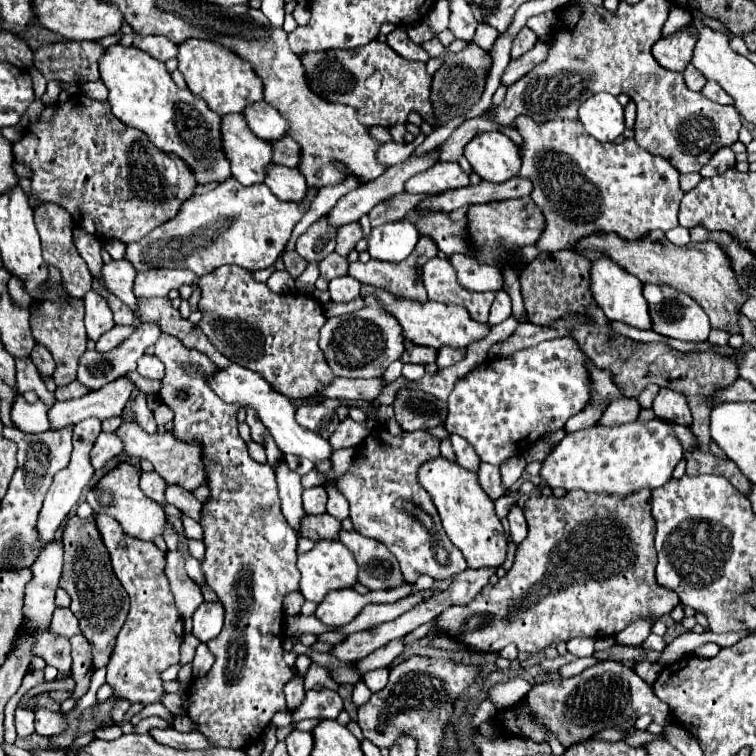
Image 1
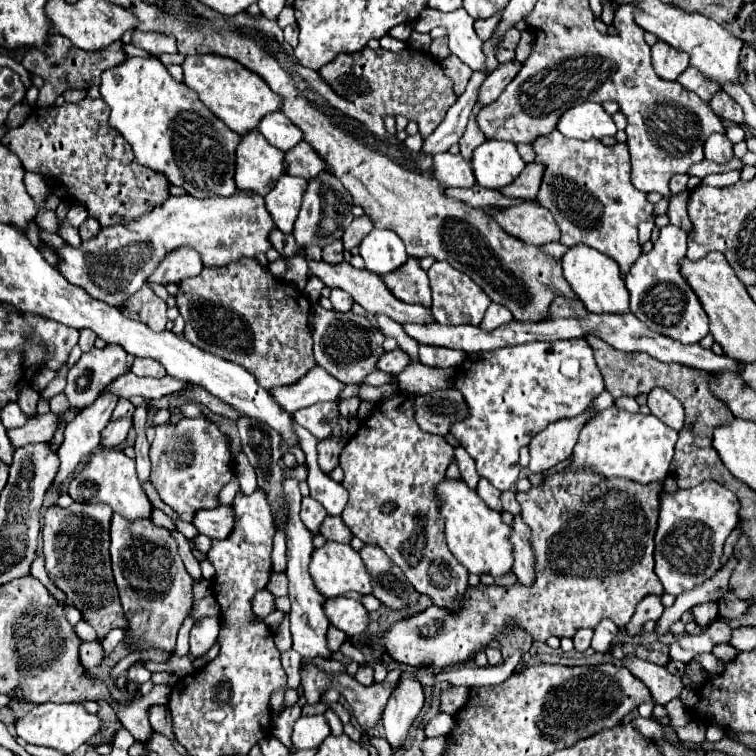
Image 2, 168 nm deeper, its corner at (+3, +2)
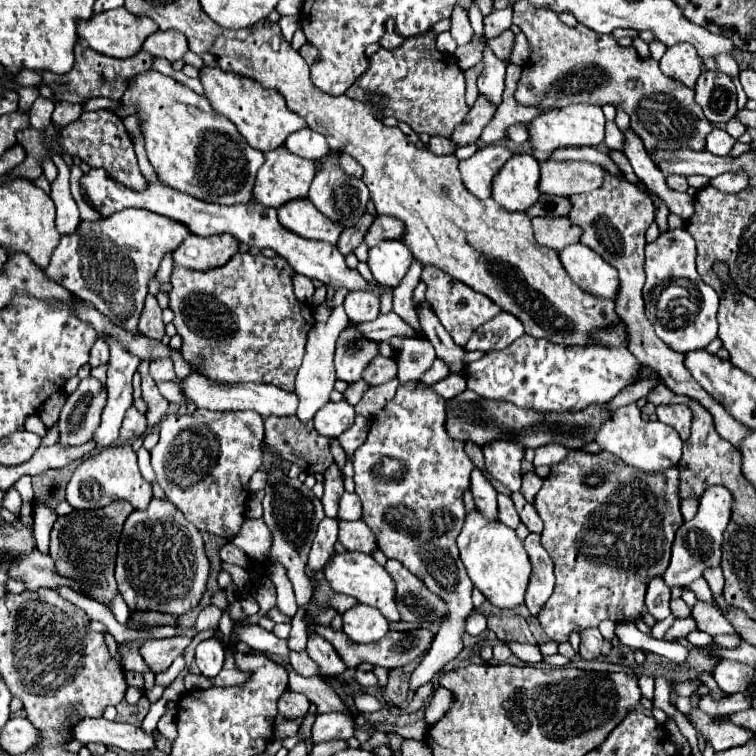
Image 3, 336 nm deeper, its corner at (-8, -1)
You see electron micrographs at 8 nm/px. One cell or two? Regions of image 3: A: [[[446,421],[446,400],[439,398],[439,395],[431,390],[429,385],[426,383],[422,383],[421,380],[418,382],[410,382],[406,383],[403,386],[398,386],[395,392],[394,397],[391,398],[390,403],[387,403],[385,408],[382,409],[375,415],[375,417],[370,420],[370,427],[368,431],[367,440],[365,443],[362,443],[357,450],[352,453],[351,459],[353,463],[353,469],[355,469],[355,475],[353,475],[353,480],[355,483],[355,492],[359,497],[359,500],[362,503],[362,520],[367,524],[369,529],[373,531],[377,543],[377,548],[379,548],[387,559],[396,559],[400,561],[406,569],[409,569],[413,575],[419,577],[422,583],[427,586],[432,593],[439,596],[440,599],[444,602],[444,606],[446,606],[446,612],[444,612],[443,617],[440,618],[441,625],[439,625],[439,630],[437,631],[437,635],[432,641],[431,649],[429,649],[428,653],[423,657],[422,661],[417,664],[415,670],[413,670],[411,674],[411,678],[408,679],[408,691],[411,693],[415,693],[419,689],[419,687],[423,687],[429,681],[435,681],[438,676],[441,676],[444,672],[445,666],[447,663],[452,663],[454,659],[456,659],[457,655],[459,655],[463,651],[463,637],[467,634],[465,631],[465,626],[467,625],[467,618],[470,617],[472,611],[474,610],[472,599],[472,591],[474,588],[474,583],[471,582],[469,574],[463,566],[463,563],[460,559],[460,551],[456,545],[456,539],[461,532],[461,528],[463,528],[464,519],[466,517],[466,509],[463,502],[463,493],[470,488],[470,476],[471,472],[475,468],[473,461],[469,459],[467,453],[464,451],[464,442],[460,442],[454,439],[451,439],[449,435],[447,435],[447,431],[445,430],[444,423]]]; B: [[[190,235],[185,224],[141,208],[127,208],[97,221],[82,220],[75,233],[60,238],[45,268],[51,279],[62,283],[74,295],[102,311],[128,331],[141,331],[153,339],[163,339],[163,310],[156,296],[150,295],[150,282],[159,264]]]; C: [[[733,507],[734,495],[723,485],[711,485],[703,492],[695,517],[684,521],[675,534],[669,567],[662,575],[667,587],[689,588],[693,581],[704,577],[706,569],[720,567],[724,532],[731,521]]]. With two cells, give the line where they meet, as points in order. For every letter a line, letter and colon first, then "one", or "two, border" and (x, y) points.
A: one
B: two, border (148, 293), (144, 298), (143, 306), (138, 316), (138, 329)
C: one

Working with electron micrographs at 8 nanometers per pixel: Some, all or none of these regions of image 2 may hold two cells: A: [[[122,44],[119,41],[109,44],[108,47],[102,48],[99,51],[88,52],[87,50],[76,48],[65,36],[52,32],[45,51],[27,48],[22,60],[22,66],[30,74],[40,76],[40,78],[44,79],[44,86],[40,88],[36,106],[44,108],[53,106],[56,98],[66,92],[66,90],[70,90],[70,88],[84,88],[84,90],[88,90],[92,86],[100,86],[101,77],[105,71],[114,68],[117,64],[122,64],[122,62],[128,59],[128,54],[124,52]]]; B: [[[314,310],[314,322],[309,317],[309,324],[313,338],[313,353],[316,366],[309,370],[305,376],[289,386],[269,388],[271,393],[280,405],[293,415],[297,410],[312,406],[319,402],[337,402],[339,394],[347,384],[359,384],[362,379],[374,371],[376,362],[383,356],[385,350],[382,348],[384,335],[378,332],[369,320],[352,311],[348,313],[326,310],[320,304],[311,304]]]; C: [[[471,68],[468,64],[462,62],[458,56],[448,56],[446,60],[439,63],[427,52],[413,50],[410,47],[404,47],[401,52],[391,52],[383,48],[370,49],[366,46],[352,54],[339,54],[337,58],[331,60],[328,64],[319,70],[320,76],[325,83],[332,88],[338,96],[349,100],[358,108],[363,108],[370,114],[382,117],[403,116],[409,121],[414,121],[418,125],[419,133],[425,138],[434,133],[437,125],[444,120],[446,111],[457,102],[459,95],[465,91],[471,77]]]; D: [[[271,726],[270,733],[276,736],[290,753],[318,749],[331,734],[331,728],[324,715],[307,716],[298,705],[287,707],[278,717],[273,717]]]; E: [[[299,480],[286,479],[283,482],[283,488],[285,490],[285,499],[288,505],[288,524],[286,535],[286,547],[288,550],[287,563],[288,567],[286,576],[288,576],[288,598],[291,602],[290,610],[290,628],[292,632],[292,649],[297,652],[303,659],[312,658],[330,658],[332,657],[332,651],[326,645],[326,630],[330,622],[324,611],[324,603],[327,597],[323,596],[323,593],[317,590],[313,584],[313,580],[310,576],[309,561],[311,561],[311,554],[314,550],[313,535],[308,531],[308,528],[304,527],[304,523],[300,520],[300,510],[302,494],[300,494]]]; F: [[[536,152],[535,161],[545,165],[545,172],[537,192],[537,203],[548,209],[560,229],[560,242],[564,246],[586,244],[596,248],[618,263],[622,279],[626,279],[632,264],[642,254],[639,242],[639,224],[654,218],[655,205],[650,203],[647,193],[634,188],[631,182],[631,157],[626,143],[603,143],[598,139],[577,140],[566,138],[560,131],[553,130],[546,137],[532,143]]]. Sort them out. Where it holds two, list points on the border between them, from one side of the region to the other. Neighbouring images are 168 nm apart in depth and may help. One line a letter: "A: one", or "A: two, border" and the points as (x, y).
A: one
B: two, border (317, 365), (320, 365), (344, 385)
C: two, border (441, 63), (443, 72), (452, 83), (453, 91), (458, 95)
D: two, border (302, 712), (293, 724), (290, 737), (291, 743), (297, 749)
E: one
F: one

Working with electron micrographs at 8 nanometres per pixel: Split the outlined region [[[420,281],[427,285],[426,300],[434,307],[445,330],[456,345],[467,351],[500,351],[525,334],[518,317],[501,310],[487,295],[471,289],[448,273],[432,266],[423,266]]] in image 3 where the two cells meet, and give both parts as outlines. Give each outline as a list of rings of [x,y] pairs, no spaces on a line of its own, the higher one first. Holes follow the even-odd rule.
[[[423,266],[421,275],[421,282],[425,282],[426,286],[426,300],[434,307],[434,311],[438,314],[439,321],[448,334],[451,335],[456,345],[465,348],[468,339],[472,333],[478,330],[478,327],[494,319],[496,315],[501,312],[501,307],[493,303],[487,295],[479,293],[471,289],[471,287],[451,277],[448,273],[440,271],[440,269],[432,266]]]
[[[501,310],[494,319],[472,333],[465,345],[467,351],[500,351],[525,334],[518,317]]]

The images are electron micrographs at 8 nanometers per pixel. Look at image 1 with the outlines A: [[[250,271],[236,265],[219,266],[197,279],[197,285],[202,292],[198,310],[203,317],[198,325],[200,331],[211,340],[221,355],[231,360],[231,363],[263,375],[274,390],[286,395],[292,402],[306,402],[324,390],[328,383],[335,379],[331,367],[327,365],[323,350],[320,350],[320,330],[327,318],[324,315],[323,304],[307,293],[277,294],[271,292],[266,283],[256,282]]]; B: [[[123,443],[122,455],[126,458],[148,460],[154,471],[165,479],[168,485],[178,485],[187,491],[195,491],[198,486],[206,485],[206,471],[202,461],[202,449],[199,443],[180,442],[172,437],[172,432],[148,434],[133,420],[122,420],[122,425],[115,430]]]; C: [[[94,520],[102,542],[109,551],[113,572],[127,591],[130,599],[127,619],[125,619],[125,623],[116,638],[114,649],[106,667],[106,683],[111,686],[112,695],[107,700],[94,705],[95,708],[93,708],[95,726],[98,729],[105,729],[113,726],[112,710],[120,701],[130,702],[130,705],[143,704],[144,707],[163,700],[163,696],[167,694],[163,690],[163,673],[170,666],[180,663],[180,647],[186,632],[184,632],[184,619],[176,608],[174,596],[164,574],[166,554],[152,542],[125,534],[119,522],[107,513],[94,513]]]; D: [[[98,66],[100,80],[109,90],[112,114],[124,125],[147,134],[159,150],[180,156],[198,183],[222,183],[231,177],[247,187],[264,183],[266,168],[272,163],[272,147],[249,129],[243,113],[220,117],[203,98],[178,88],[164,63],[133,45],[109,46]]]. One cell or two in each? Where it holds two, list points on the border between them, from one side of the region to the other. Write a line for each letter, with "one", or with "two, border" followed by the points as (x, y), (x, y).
A: one
B: one
C: one
D: two, border (221, 117), (219, 122), (221, 147), (223, 155), (229, 164), (231, 176)

